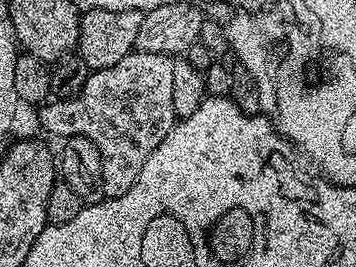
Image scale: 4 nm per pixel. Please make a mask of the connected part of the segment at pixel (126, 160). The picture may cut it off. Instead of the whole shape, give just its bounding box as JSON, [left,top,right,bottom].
[38,49,175,198]

